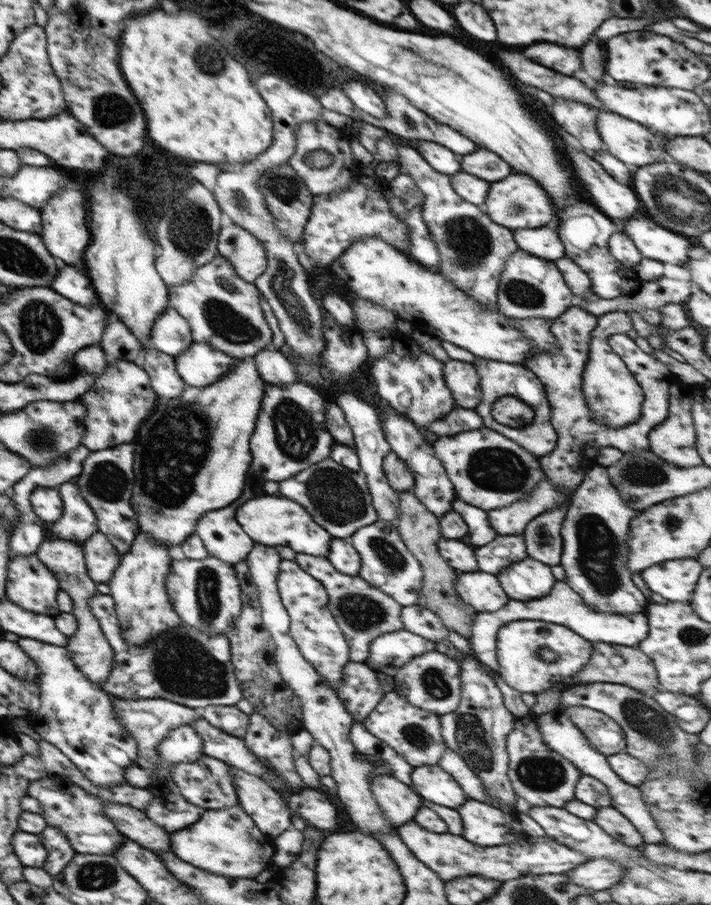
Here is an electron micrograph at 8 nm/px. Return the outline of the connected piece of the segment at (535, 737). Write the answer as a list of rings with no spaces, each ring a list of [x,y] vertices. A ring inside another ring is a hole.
[[[535,716],[517,719],[515,727],[508,734],[507,753],[509,754],[507,773],[514,792],[530,805],[564,808],[568,802],[575,799],[575,786],[583,775],[569,760],[566,760],[566,757],[549,750],[548,745],[544,744]]]

